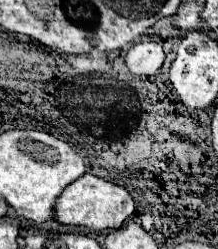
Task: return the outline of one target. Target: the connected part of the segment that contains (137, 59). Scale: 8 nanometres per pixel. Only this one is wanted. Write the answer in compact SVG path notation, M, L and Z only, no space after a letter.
M151 40L133 44L125 56L125 64L135 76L155 76L161 70L163 62L165 62L165 52L161 42L151 42Z

